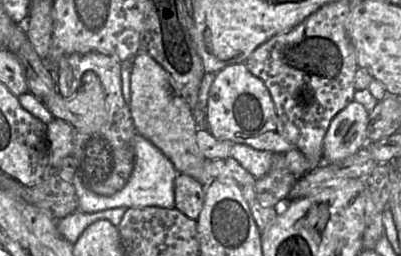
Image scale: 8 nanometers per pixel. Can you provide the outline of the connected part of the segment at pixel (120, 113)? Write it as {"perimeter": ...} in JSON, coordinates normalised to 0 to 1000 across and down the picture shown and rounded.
{"perimeter":[[[222,203],[214,211],[172,211],[157,219],[147,234],[140,270],[142,355],[160,383],[180,383],[190,367],[214,281],[237,285],[254,332],[262,402],[267,414],[267,465],[247,508],[222,520],[197,516],[185,500],[182,586],[175,609],[180,609],[187,625],[187,688],[197,688],[207,719],[222,742],[257,766],[279,762],[307,734],[329,676],[337,633],[332,543],[344,520],[334,496],[324,418],[307,379],[302,258],[302,242],[282,219],[244,203]]]}

